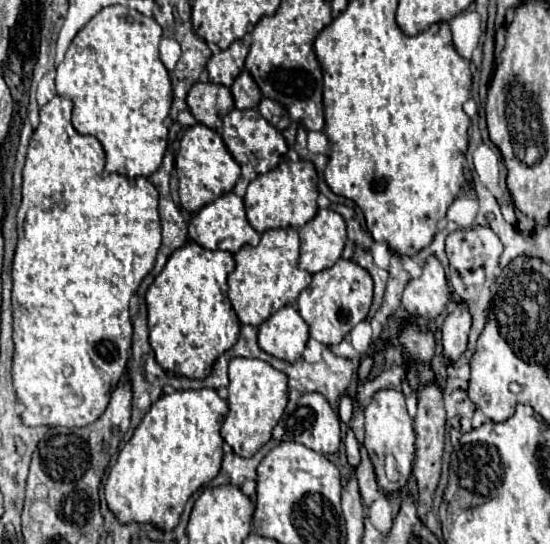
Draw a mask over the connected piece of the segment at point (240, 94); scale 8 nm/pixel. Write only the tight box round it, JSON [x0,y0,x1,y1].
[232,72,262,110]

